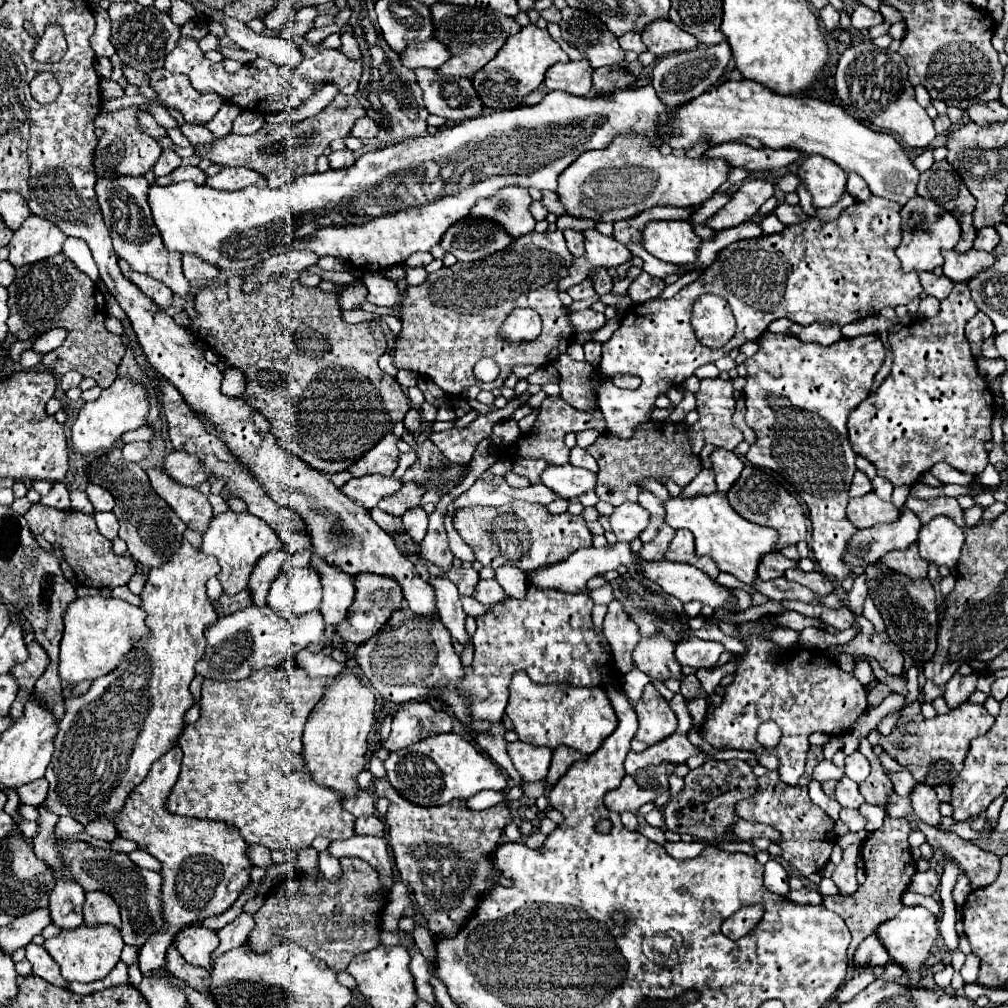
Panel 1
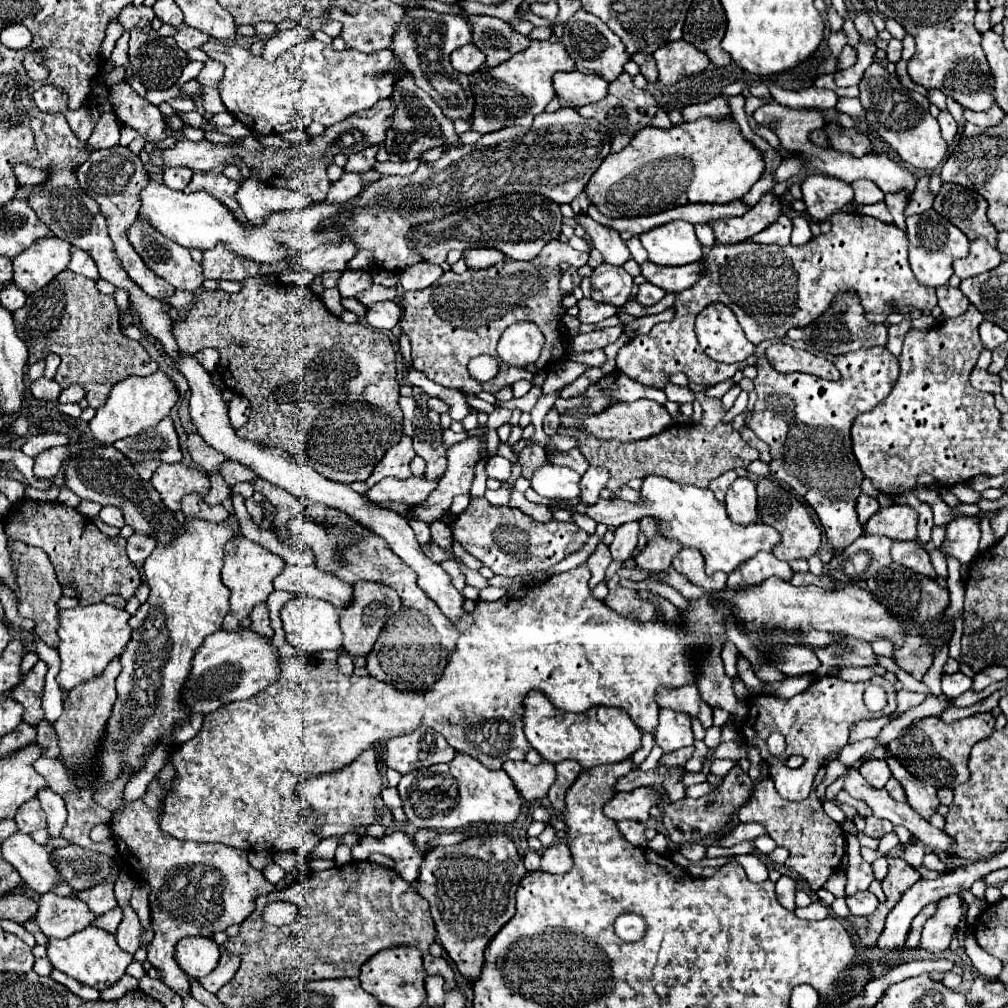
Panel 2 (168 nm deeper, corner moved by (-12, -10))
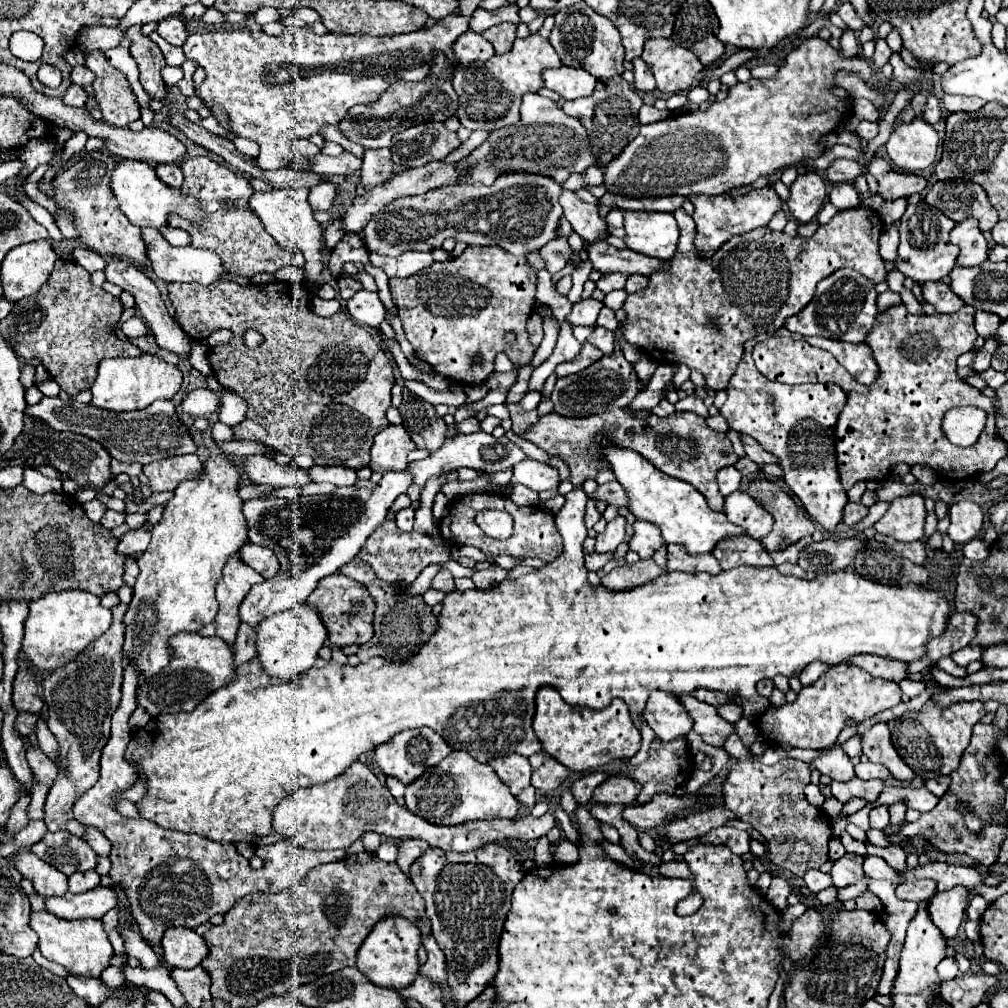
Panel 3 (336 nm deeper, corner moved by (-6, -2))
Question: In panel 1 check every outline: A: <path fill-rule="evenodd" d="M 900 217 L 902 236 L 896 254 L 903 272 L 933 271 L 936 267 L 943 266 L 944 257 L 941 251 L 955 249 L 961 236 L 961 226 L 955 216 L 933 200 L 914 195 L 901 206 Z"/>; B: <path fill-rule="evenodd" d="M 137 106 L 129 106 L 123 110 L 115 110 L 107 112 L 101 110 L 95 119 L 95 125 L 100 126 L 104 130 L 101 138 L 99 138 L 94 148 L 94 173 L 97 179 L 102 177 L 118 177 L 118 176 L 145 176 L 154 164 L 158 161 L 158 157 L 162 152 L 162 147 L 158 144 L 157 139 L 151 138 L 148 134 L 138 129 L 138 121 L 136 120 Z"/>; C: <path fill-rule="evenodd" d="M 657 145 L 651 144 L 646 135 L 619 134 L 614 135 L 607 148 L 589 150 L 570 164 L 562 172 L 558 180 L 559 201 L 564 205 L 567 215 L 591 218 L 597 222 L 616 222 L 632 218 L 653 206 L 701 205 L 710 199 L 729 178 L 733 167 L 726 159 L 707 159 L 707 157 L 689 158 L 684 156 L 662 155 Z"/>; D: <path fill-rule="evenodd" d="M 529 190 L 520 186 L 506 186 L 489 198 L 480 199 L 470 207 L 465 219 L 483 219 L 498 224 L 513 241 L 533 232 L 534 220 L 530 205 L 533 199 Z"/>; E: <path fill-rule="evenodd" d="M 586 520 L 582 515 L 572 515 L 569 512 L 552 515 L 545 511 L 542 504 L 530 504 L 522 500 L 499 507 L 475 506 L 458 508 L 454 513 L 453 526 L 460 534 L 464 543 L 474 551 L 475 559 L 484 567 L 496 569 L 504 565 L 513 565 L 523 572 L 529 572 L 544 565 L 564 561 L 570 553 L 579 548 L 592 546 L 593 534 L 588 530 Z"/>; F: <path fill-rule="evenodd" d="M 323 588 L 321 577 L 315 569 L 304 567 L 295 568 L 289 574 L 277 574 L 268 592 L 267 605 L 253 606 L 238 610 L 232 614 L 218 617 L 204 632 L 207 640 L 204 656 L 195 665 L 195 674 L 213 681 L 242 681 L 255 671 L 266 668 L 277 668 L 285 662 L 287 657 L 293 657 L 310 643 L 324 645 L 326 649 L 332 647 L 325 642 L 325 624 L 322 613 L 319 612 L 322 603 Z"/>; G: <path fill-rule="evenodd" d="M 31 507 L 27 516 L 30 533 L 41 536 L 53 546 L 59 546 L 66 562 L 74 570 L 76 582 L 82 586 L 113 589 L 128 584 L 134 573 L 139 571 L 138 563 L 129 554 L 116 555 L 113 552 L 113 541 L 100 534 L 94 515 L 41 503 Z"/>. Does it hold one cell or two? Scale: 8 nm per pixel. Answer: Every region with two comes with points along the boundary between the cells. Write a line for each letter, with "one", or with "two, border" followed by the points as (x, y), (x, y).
A: one
B: one
C: one
D: one
E: one
F: two, border (267, 605), (284, 618), (296, 617), (309, 611), (318, 611)
G: one

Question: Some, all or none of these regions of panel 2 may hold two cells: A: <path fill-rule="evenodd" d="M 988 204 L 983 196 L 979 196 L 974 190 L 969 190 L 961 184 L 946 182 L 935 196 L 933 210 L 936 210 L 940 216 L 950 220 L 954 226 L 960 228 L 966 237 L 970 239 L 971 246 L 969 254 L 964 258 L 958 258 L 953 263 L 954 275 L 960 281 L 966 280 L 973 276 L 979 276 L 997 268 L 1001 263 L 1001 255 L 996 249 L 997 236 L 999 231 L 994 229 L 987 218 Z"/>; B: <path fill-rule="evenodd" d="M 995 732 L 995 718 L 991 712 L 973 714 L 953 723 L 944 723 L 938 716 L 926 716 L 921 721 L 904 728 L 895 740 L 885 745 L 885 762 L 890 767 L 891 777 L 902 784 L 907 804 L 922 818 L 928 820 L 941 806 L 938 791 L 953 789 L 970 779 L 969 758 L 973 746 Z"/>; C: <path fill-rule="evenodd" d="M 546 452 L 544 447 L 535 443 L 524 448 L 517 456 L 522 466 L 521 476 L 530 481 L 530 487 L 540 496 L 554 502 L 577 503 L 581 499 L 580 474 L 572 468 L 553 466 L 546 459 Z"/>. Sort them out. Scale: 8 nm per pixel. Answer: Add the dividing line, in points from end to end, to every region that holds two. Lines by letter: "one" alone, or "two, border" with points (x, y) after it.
A: two, border (971, 243), (976, 239), (983, 238), (991, 246), (995, 247)
B: two, border (886, 752), (895, 757), (915, 777), (921, 778), (939, 788)
C: two, border (549, 463), (539, 468), (530, 480)

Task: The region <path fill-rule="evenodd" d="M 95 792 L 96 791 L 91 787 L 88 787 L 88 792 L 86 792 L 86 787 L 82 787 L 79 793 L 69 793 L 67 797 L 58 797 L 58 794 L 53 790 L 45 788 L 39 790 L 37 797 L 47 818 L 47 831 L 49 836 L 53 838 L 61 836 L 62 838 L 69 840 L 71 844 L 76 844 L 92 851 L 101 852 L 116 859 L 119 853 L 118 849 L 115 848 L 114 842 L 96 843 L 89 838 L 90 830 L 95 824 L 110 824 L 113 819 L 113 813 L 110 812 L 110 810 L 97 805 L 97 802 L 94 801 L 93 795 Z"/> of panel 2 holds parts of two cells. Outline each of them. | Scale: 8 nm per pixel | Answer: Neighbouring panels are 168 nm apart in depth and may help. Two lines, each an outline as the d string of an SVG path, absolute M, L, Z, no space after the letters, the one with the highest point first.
M82 787L79 793L69 793L67 797L63 797L67 809L67 821L61 837L69 840L71 844L101 852L116 859L119 853L114 842L96 843L89 838L90 830L95 824L110 824L113 819L113 813L110 810L97 805L94 801L95 792L91 787L88 787L86 792L86 787Z
M49 788L39 790L37 797L47 818L48 835L53 838L60 837L67 821L65 800Z

